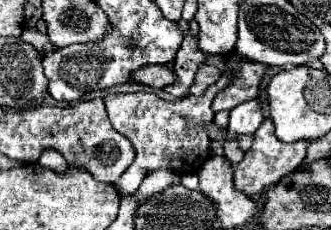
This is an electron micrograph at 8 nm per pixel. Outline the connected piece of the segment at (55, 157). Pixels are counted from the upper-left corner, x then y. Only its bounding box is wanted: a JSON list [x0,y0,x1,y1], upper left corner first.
[39,151,67,173]

